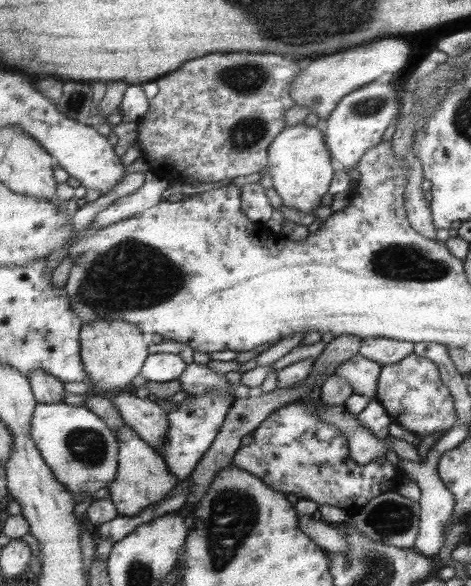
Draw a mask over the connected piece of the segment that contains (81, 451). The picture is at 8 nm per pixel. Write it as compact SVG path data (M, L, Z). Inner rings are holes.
M38 403L31 421L30 433L36 448L74 496L84 493L82 507L93 501L96 490L108 488L113 482L119 467L120 443L110 426L106 425L105 420L98 417L92 409L65 403Z

